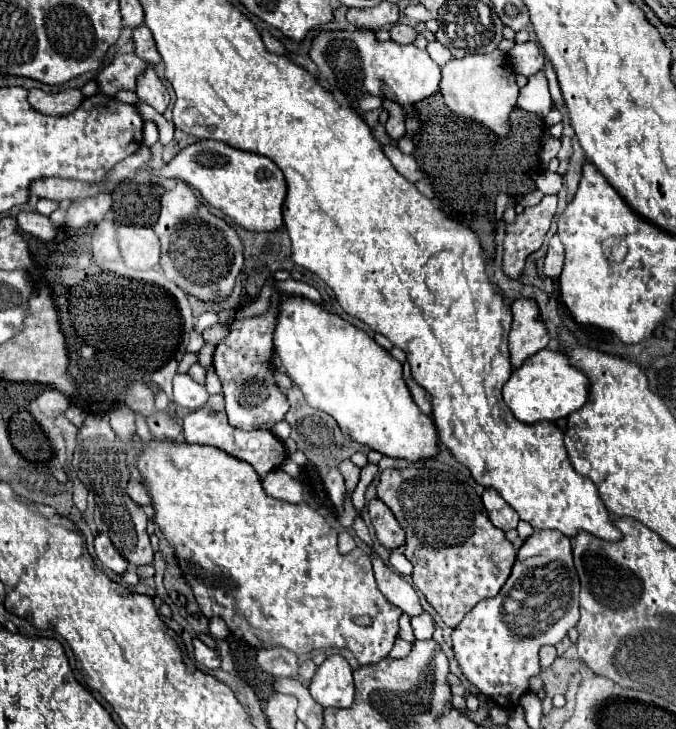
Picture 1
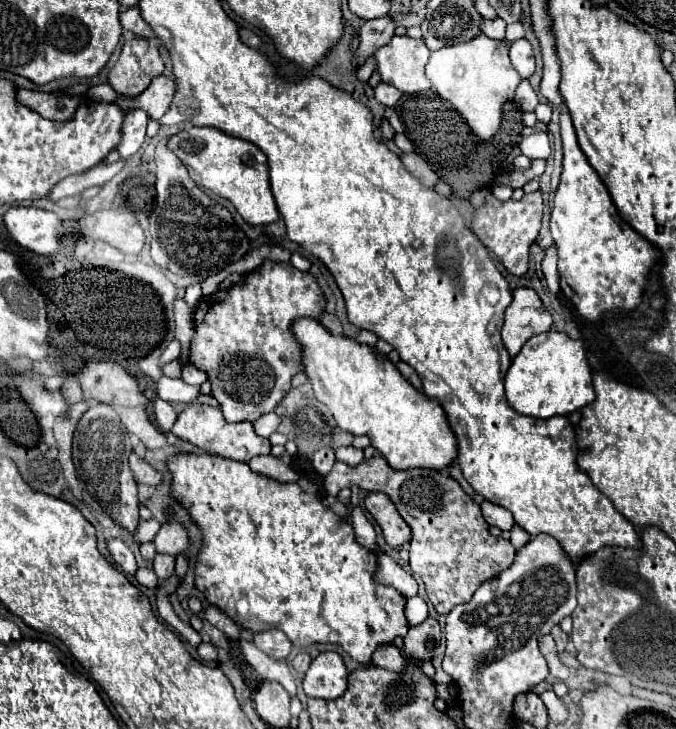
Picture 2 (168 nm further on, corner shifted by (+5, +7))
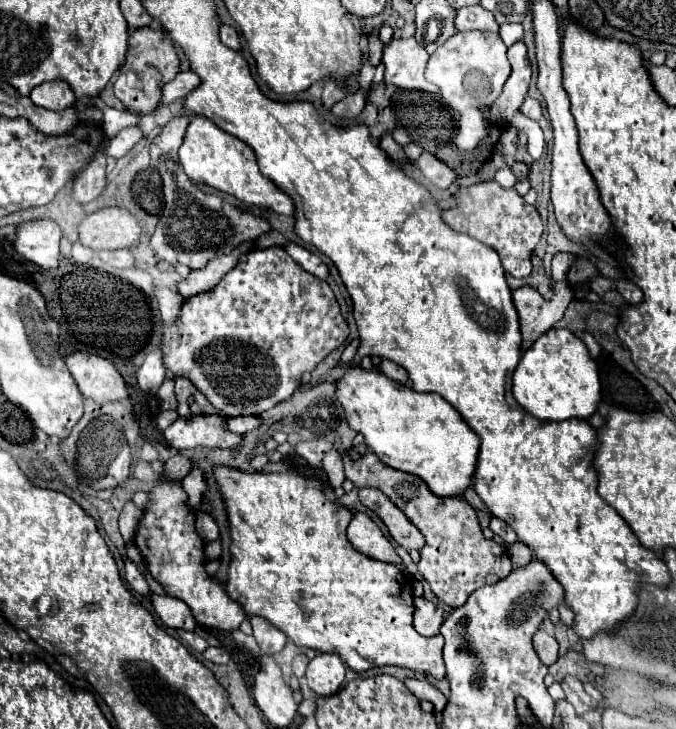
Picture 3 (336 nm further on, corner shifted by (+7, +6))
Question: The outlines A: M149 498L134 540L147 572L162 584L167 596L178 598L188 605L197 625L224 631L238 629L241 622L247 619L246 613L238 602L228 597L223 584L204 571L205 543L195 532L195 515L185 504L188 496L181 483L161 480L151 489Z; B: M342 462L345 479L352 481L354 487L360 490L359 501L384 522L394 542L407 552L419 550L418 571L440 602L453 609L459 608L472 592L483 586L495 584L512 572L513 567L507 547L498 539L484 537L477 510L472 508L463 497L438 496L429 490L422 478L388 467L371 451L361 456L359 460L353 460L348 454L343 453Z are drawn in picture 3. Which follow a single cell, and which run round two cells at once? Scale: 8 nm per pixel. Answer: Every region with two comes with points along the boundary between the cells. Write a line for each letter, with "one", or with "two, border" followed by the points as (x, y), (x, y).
A: one
B: two, border (359, 489), (361, 487), (375, 487), (379, 489), (421, 533), (424, 542), (420, 550)

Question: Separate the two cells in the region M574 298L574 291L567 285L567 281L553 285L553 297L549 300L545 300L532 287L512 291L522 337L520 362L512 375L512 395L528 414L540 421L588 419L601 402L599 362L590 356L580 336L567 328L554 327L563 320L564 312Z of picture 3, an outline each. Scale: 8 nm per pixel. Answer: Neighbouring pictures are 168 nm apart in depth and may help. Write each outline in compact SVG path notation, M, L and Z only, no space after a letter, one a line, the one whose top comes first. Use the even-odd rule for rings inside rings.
M567 281L553 285L553 297L549 300L545 300L532 287L521 287L512 291L512 301L519 316L521 353L544 332L563 320L564 312L574 298L574 291L567 285Z
M567 328L544 332L521 353L512 375L512 395L528 414L540 421L560 422L588 419L601 402L600 364L588 352L580 336Z

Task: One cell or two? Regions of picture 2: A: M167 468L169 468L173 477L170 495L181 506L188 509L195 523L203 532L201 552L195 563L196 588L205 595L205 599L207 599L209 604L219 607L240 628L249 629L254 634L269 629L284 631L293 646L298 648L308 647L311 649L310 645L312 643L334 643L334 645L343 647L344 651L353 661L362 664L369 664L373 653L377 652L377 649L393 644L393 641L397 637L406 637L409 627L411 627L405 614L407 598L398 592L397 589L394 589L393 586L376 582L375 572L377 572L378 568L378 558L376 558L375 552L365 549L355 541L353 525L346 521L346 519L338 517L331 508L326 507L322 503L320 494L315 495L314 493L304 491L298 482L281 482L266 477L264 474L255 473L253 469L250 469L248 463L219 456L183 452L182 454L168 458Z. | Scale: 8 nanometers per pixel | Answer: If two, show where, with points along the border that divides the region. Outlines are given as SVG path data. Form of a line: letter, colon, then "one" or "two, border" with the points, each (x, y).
A: one

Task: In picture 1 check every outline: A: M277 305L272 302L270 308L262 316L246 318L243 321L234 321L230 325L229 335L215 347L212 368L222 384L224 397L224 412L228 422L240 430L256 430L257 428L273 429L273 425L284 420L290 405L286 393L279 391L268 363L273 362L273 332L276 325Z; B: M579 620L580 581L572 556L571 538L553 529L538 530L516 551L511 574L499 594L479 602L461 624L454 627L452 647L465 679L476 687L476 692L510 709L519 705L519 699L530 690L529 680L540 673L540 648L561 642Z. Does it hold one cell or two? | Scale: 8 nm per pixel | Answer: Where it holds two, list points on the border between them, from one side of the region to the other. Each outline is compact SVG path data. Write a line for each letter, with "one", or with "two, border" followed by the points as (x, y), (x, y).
A: one
B: one

